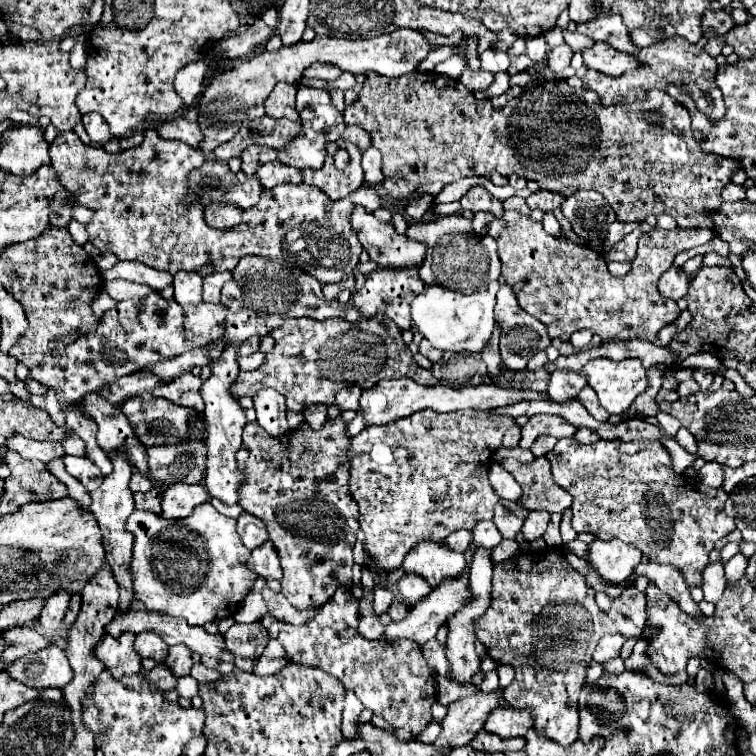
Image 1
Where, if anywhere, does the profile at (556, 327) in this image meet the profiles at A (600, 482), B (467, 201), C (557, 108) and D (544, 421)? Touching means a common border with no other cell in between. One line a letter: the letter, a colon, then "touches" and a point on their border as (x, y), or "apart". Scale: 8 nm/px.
A: apart
B: touches (490, 213)
C: touches (694, 227)
D: apart

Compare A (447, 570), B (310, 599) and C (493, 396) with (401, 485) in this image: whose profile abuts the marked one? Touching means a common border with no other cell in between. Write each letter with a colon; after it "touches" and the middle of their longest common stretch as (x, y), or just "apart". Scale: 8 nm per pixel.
A: touches (418, 545)
B: touches (347, 484)
C: touches (428, 409)

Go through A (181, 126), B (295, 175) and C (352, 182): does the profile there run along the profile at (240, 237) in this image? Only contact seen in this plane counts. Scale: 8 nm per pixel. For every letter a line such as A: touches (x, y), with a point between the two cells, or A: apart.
A: touches (175, 139)
B: touches (283, 182)
C: touches (331, 198)

